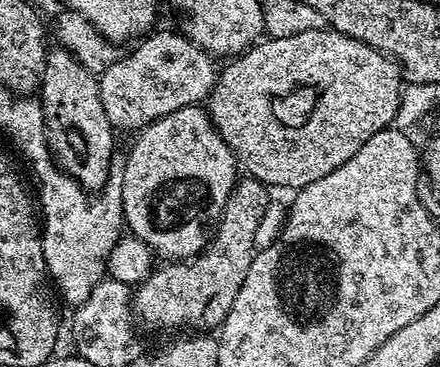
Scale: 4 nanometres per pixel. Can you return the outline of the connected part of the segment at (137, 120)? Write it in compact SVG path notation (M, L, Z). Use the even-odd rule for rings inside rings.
M181 31L153 32L143 35L137 41L139 44L131 52L127 51L119 60L112 62L112 66L108 66L108 70L104 70L98 76L100 102L104 102L104 114L108 114L108 122L114 125L115 129L141 130L152 121L164 118L184 106L201 105L214 88L218 66L217 63L214 64L215 59L211 53L196 46L196 42L183 36Z

